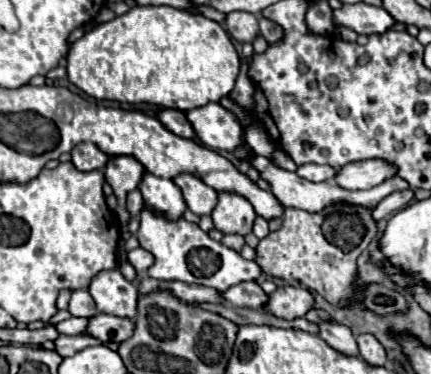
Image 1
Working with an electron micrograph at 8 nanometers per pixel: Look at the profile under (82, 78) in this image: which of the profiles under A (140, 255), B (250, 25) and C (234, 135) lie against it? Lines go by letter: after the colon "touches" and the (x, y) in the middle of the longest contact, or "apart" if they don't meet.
A: apart
B: touches (226, 32)
C: touches (201, 106)

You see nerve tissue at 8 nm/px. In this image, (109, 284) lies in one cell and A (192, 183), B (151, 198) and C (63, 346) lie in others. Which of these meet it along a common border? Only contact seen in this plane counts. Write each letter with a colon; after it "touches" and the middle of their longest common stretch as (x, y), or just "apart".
A: apart
B: apart
C: apart

